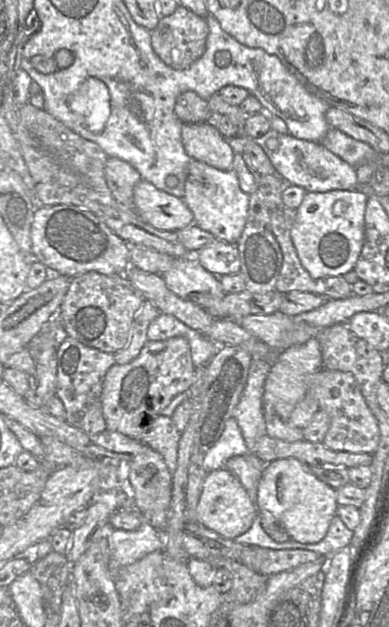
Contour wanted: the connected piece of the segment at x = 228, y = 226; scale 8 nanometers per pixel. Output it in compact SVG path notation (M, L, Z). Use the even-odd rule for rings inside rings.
M192 159L185 182L186 205L194 215L194 224L213 234L216 239L236 245L248 219L249 195L240 188L234 169L220 170Z

